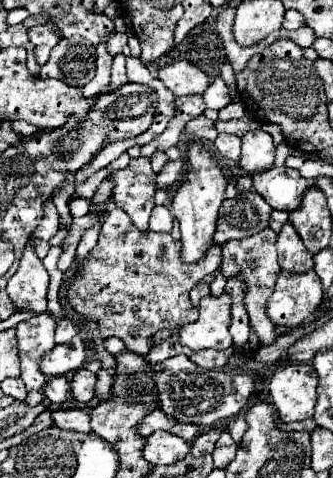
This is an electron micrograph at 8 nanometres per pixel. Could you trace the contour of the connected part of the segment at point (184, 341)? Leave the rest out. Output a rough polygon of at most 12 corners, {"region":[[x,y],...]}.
{"region":[[207,295],[199,321],[159,331],[153,345],[177,333],[193,351],[229,349],[231,297]]}

